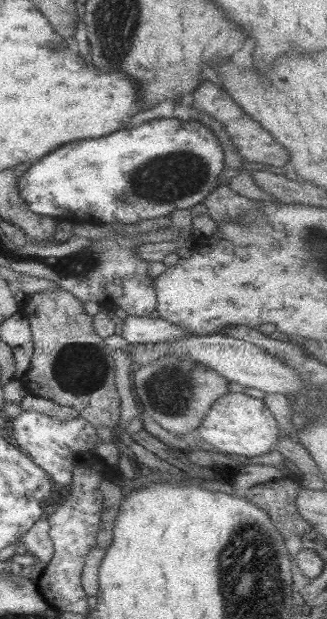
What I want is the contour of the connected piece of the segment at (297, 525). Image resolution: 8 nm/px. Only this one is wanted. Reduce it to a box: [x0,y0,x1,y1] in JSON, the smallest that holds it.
[245,479,311,540]

